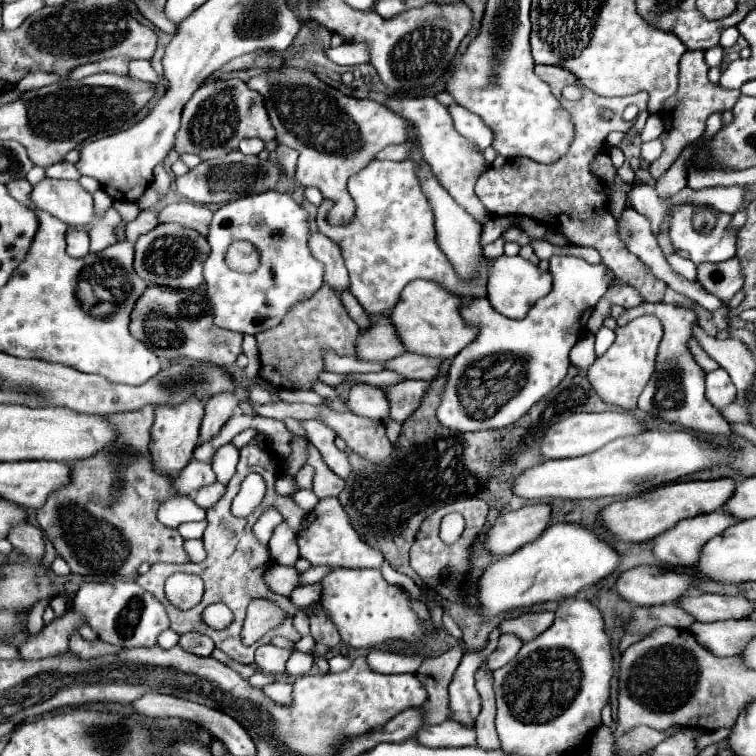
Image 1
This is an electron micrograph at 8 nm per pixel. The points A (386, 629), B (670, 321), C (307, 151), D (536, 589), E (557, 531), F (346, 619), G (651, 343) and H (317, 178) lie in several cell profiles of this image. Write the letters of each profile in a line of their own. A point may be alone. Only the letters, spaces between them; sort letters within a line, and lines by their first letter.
A F
B
C H
D E
G

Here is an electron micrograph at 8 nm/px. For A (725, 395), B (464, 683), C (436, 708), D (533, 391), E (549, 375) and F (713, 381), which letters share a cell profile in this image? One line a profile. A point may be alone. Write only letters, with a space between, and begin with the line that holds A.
A F
B
C
D E

